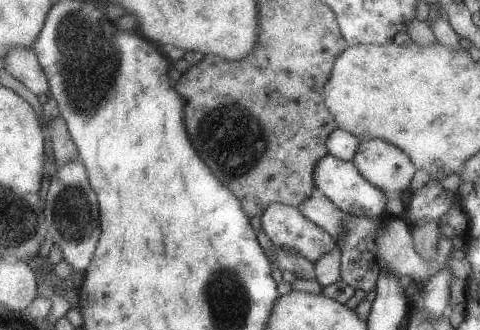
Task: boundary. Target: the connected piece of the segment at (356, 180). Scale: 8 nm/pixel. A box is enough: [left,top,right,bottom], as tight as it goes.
[315,152,388,220]

